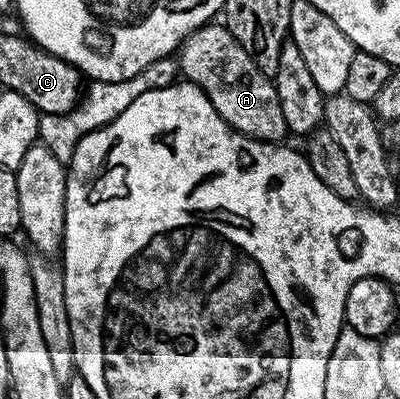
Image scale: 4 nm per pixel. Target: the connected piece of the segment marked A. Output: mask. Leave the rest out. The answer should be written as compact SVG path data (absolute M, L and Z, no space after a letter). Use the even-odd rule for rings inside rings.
M206 24L194 30L179 47L179 70L184 81L198 86L211 100L215 112L232 130L261 142L282 141L287 131L283 120L283 108L279 108L279 96L273 87L273 79L259 72L255 60L235 40L223 24Z

